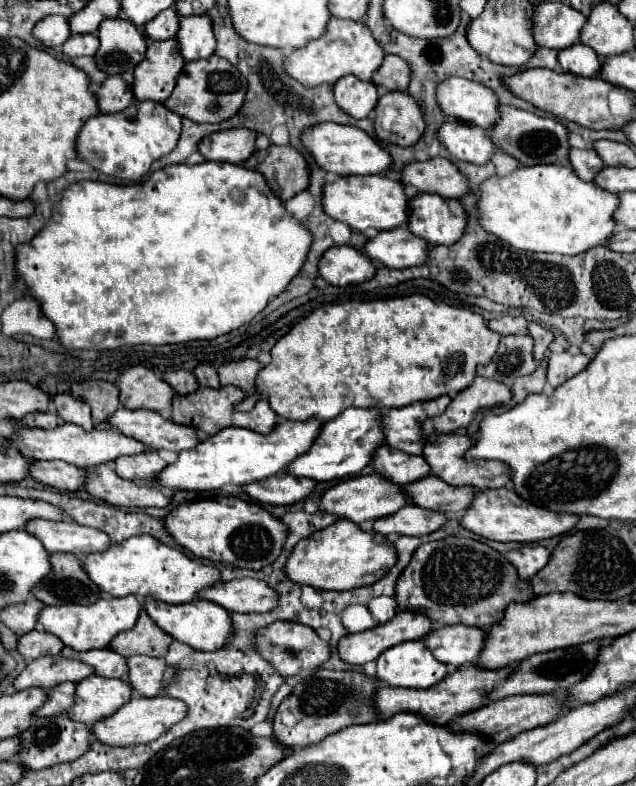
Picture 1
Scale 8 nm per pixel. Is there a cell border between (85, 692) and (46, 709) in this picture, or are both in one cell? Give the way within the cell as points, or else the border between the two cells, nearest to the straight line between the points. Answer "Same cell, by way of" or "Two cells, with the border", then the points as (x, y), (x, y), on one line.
Two cells, with the border (63, 714), (69, 707), (72, 707), (76, 691), (76, 683)

